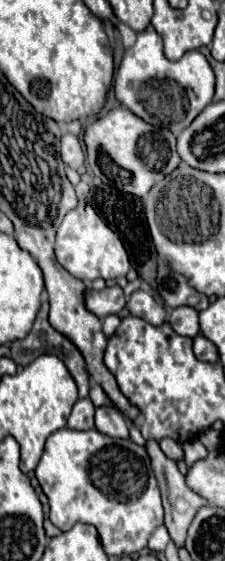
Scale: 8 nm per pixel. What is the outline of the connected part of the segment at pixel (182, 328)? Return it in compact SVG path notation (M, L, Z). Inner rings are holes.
M176 307L168 319L168 323L172 325L172 329L178 333L178 335L184 335L184 337L190 337L194 339L200 331L198 327L198 311L192 309L192 307Z

